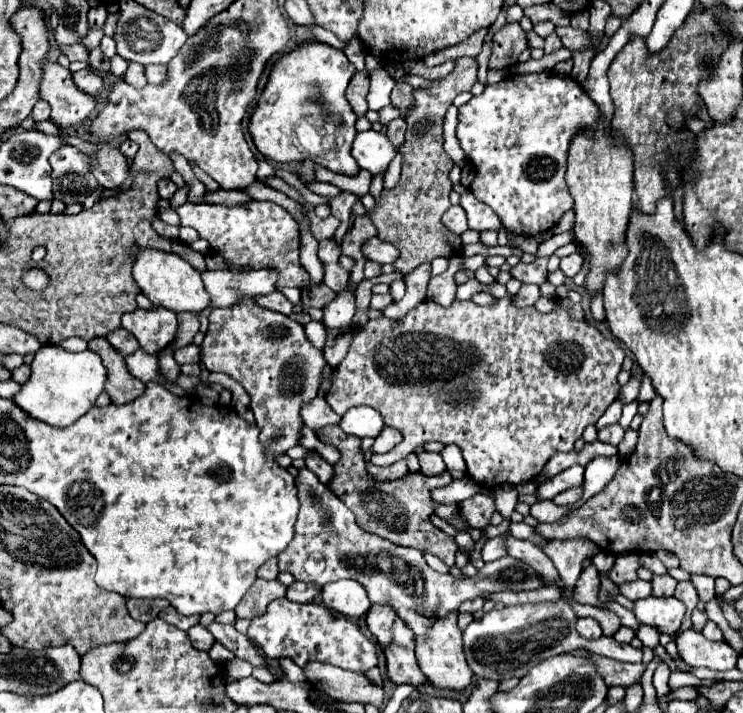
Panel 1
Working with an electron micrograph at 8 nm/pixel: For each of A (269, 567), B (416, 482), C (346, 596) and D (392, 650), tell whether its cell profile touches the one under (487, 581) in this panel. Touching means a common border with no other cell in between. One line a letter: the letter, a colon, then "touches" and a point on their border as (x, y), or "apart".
A: touches (278, 565)
B: touches (366, 529)
C: touches (355, 581)
D: touches (396, 614)

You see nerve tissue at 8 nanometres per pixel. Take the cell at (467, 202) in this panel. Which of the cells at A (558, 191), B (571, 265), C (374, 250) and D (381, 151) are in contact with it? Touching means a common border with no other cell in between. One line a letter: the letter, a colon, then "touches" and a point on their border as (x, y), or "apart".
A: touches (485, 205)
B: apart
C: apart
D: apart

